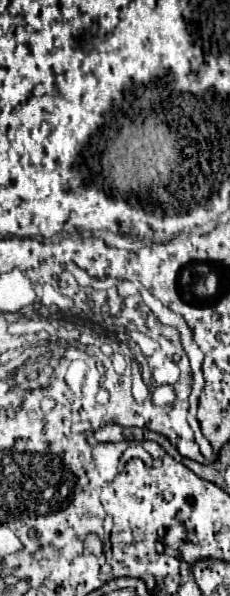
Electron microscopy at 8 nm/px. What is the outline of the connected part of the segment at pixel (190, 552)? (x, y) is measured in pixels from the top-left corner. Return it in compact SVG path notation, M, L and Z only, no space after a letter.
M186 541L186 543L182 545L180 553L184 555L184 561L190 563L190 565L192 565L192 561L202 559L202 551L198 551L198 545L194 545L194 543L190 543L190 541Z

